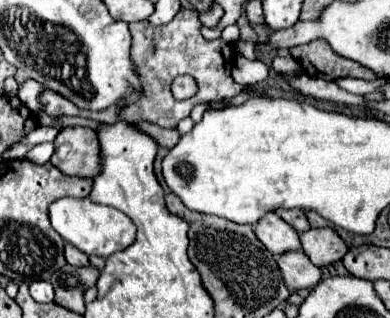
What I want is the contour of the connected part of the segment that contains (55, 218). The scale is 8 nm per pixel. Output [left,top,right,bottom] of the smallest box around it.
[49,198,135,258]

